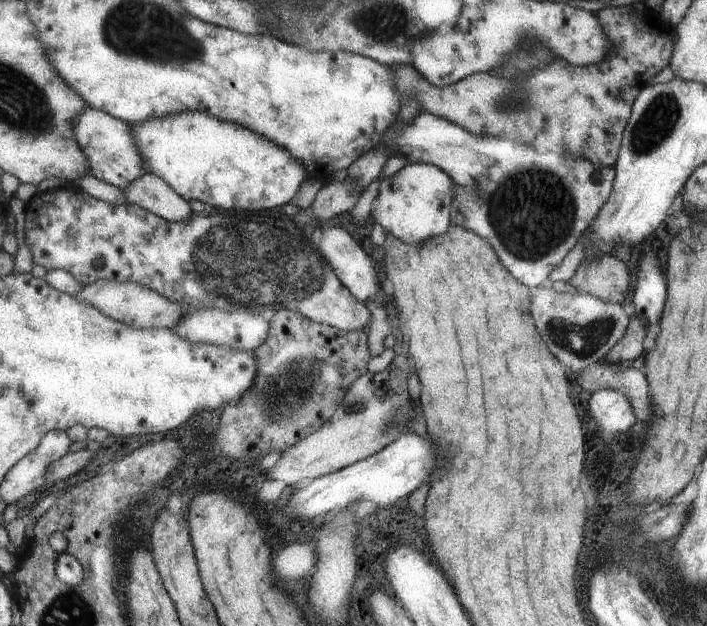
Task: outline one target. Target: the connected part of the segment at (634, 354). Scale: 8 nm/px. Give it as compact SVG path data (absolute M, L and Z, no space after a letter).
M630 316L624 336L610 348L605 360L611 363L621 363L624 360L636 361L639 356L644 355L646 350L642 343L646 336L646 329L646 324L638 316Z

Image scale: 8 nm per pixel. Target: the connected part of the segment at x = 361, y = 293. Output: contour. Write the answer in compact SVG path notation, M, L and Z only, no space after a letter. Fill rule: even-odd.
M322 228L318 250L328 260L340 282L360 301L366 304L378 292L376 270L360 244L342 228Z

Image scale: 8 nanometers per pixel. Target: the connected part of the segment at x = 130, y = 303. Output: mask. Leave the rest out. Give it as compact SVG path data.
M104 279L94 281L92 284L84 285L80 292L76 292L76 300L92 304L96 310L106 314L108 318L132 326L132 328L174 328L180 322L180 316L190 311L188 306L180 306L178 302L144 288L134 282L114 282Z

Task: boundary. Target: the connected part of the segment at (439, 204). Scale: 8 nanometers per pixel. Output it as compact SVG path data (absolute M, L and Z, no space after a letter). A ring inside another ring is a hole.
M414 161L380 182L378 206L372 214L373 221L380 224L386 233L390 232L406 244L422 242L426 238L448 232L454 198L455 184L447 171L428 163Z

